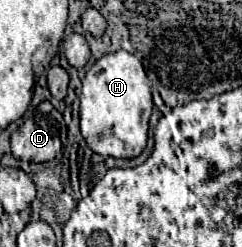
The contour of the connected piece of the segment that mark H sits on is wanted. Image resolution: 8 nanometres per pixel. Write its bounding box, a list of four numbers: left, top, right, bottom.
[80,51,151,157]

